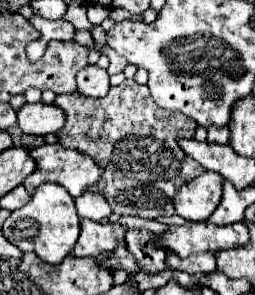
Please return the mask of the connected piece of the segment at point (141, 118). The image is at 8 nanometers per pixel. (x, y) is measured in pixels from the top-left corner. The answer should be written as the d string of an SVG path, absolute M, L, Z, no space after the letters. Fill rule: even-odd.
M124 80L120 86L110 88L110 92L104 98L92 100L92 98L84 98L82 94L74 92L70 96L66 94L58 96L54 104L64 108L66 112L66 126L58 132L60 144L68 148L76 148L78 152L90 156L104 170L100 182L94 184L90 190L100 192L108 200L112 212L116 214L140 216L140 218L152 218L152 220L174 216L176 214L174 212L176 192L182 188L182 184L188 184L190 180L206 172L202 170L202 166L198 166L198 162L188 158L178 144L178 140L182 138L194 138L196 122L186 118L184 114L168 112L156 106L156 102L150 96L148 86L136 84L134 80Z

